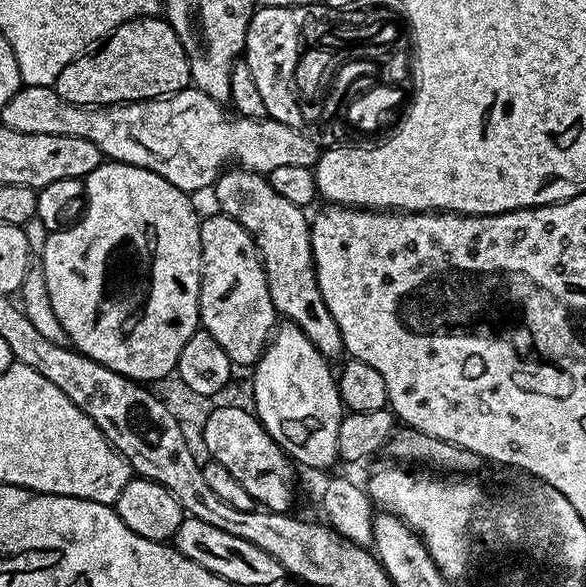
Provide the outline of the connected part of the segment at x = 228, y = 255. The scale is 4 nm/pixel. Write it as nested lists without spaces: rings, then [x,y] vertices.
[[[222,214],[216,216],[204,215],[199,221],[201,234],[201,274],[199,275],[199,322],[202,331],[213,334],[215,341],[221,345],[221,350],[229,354],[232,365],[250,369],[261,358],[267,349],[271,333],[277,327],[277,313],[273,306],[273,298],[269,296],[269,282],[259,257],[257,246],[241,226],[233,218]]]

